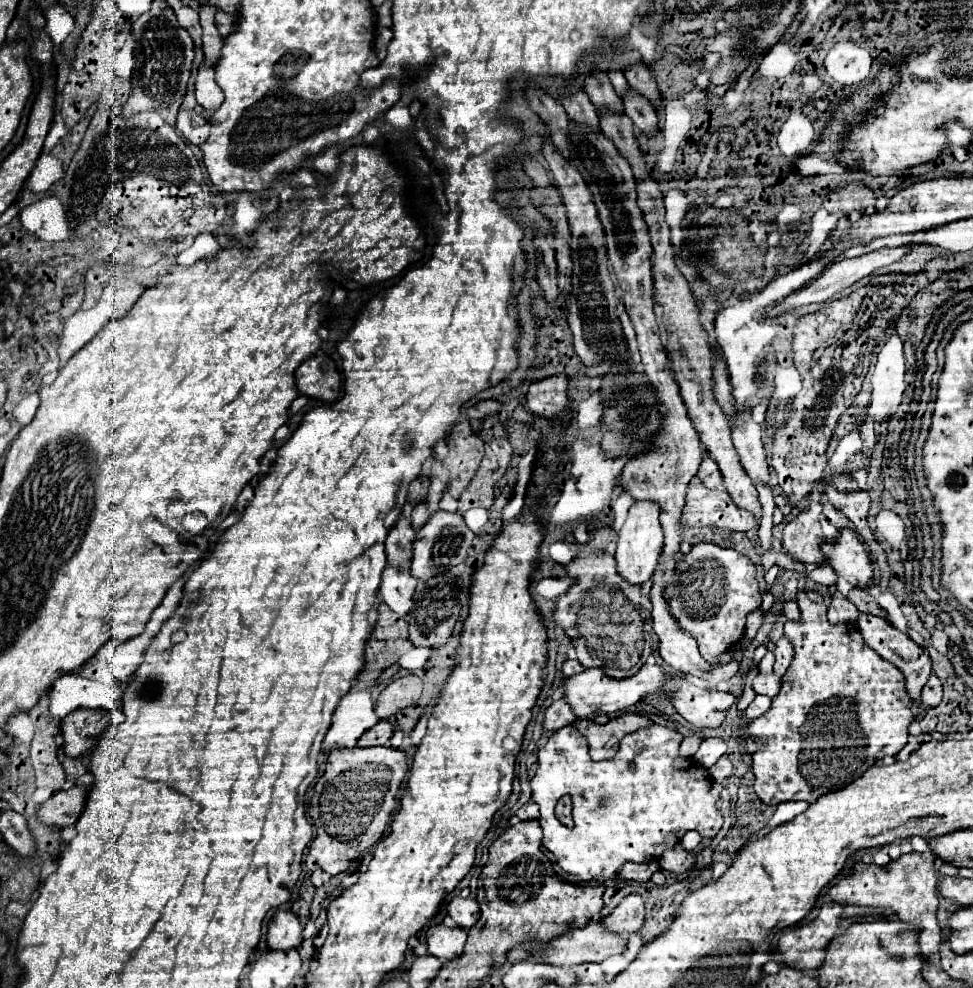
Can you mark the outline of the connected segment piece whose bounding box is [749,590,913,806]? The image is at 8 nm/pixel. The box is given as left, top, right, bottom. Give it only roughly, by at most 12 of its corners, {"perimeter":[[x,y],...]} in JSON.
{"perimeter":[[799,590],[749,724],[753,788],[811,804],[907,744],[901,670]]}

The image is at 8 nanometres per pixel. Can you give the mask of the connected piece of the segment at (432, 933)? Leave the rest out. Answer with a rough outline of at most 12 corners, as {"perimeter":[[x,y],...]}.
{"perimeter":[[465,928],[427,930],[429,954],[451,960],[463,954]]}

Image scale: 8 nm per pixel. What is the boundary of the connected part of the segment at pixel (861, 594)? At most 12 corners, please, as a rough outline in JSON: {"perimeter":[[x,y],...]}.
{"perimeter":[[853,588],[847,596],[859,612],[887,618],[885,610],[865,592]]}

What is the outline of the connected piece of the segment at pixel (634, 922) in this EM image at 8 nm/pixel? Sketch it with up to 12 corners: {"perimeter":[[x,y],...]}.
{"perimeter":[[631,894],[603,922],[609,930],[631,934],[641,930],[645,902]]}

